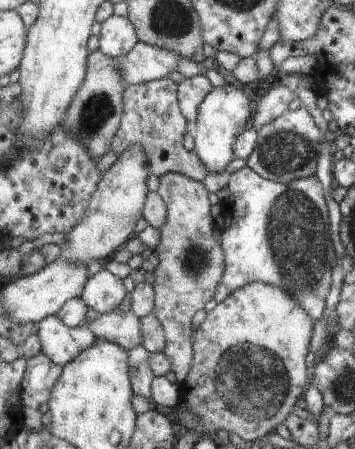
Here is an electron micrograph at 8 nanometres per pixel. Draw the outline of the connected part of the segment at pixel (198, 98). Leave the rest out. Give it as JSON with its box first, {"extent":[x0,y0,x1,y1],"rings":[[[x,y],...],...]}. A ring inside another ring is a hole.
{"extent":[180,76,214,124],"rings":[[[194,76],[180,83],[180,103],[190,123],[196,124],[199,121],[201,105],[214,88],[212,81],[206,76]]]}

